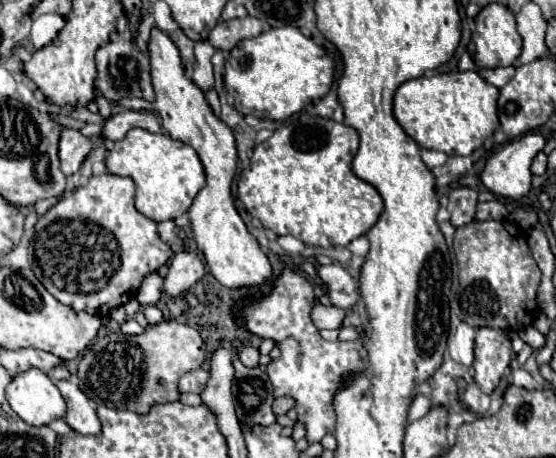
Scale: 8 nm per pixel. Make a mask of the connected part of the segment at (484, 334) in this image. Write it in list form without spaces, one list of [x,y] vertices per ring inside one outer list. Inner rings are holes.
[[[488,326],[478,328],[472,369],[474,382],[484,394],[490,394],[498,386],[512,356],[512,344],[506,334]]]

